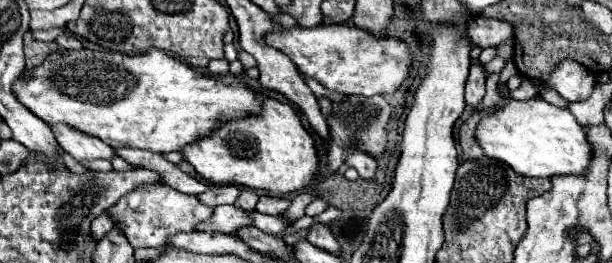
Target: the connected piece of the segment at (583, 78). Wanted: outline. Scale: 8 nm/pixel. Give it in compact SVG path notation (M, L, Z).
M564 60L552 72L552 80L548 82L548 86L570 102L582 102L592 94L594 74L572 60Z

